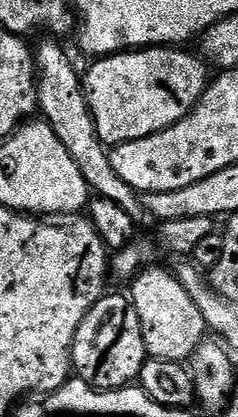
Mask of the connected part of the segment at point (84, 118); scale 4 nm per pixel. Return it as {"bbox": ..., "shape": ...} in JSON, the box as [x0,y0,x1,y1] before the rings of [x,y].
{"bbox":[34,40,152,228],"shape":[[[42,40],[34,50],[34,67],[38,69],[38,108],[41,117],[56,132],[60,144],[68,148],[68,156],[76,160],[76,168],[80,168],[80,176],[90,185],[91,191],[97,197],[113,200],[120,204],[128,216],[138,223],[139,227],[146,228],[152,222],[150,213],[142,205],[139,191],[133,190],[120,176],[116,176],[116,168],[112,168],[110,150],[105,142],[100,140],[96,132],[96,124],[90,115],[90,109],[86,103],[86,92],[80,70],[70,63],[68,55],[62,51],[61,41]]]}

